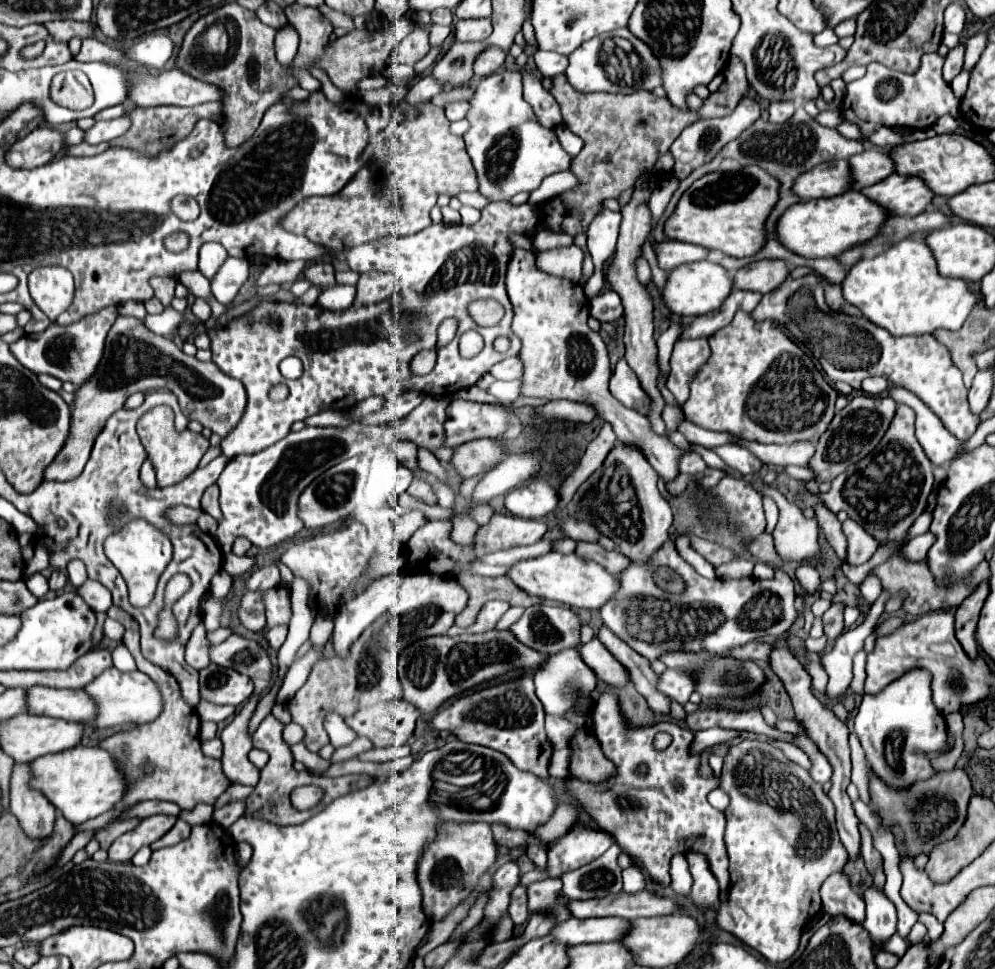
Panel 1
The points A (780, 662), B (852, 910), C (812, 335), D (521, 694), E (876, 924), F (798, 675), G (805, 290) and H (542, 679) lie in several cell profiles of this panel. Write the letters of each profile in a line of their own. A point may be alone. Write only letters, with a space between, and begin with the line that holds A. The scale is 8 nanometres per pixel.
A F
B
C G
D
E
H

